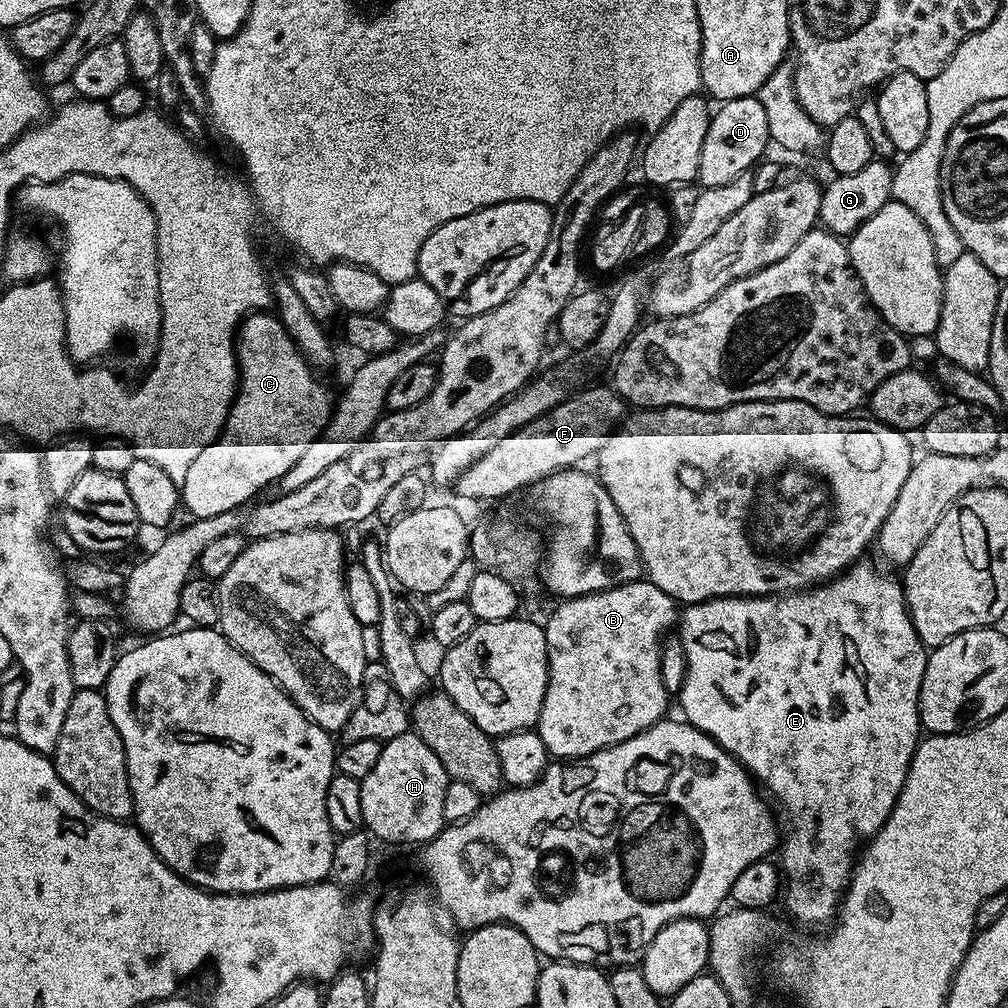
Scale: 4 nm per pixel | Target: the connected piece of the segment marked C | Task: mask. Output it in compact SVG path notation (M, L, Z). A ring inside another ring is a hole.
M264 310L244 317L236 342L238 368L238 391L232 407L228 409L228 423L224 425L222 438L216 439L186 470L186 478L179 485L183 507L189 508L195 519L214 518L214 514L226 514L226 510L244 508L251 496L256 496L267 484L275 485L306 454L306 446L328 424L332 415L333 401L328 401L328 392L316 381L309 361L297 351L284 325L275 315L267 316Z

